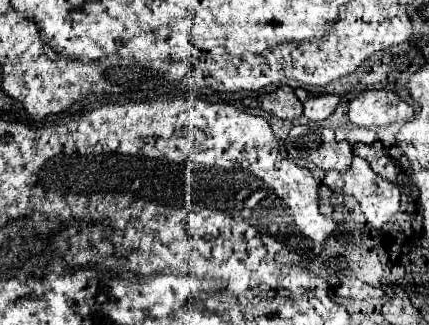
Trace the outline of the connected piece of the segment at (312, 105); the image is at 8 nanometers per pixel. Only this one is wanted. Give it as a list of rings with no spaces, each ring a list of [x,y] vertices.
[[[323,93],[309,96],[307,99],[301,99],[301,103],[303,103],[303,109],[305,109],[303,115],[307,119],[323,121],[323,119],[327,119],[335,111],[335,107],[339,103],[339,97],[334,94]]]

